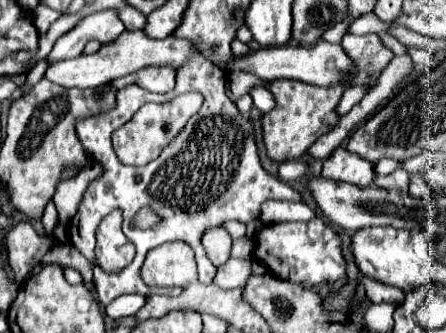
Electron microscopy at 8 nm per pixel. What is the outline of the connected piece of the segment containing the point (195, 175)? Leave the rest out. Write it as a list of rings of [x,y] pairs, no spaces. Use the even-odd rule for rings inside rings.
[[[196,55],[184,65],[176,75],[176,89],[164,95],[150,93],[138,85],[124,87],[116,97],[116,107],[106,111],[104,115],[96,115],[92,119],[84,119],[78,123],[78,135],[90,155],[102,163],[104,175],[100,175],[94,183],[90,183],[76,217],[70,223],[70,243],[88,259],[94,261],[94,243],[96,243],[96,227],[114,209],[120,209],[124,215],[124,233],[136,245],[134,261],[118,273],[106,273],[102,267],[94,267],[94,287],[96,297],[102,307],[106,307],[112,299],[126,295],[126,293],[140,293],[140,295],[180,295],[178,287],[166,287],[156,291],[156,287],[146,287],[140,279],[140,263],[148,249],[174,239],[184,239],[196,253],[198,261],[198,275],[200,283],[210,285],[216,267],[206,257],[206,249],[202,247],[204,231],[212,227],[222,227],[226,221],[240,221],[250,223],[260,217],[262,203],[268,199],[288,199],[300,203],[302,195],[292,185],[288,189],[286,183],[266,173],[260,165],[256,143],[254,143],[254,129],[252,123],[242,117],[236,105],[226,95],[226,73],[210,63],[208,59]],[[198,91],[204,95],[204,103],[200,111],[188,121],[184,131],[172,141],[172,145],[152,163],[144,167],[130,167],[116,159],[112,146],[112,131],[122,127],[132,119],[132,115],[144,103],[164,103],[164,99],[174,99],[180,93]],[[142,207],[150,207],[162,221],[154,229],[134,229],[130,227],[132,219]]]

